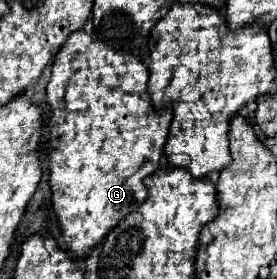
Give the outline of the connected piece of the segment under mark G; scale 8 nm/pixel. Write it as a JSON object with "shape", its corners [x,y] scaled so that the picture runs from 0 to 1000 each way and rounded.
{"shape":[[[300,104],[249,125],[249,140],[235,147],[235,168],[220,168],[220,183],[206,190],[206,211],[191,211],[184,290],[170,305],[170,376],[191,391],[191,419],[177,427],[177,505],[162,513],[162,541],[177,556],[177,613],[184,613],[177,663],[184,663],[184,685],[191,685],[191,749],[199,749],[199,771],[213,785],[213,799],[220,799],[227,864],[235,864],[242,892],[264,907],[264,921],[278,921],[278,928],[307,921],[350,871],[372,864],[372,849],[401,828],[401,814],[415,814],[444,778],[458,778],[473,756],[487,756],[523,720],[531,677],[516,663],[516,642],[531,627],[560,620],[574,584],[581,584],[588,520],[603,513],[610,441],[617,441],[625,405],[617,398],[560,398],[560,384],[545,369],[545,348],[531,333],[531,290],[538,290],[538,247],[516,233],[509,211],[495,211],[466,183],[408,183],[394,161],[379,161],[343,125],[300,118]]]}

